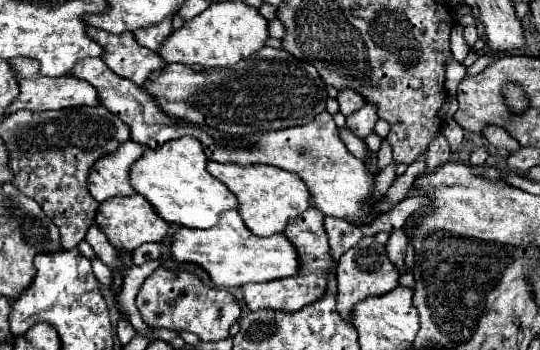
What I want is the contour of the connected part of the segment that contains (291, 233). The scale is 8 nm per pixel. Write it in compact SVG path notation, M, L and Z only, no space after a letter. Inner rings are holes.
M308 207L302 215L290 219L290 223L284 229L286 239L290 239L290 243L294 245L294 249L298 251L298 273L286 279L274 279L270 283L250 283L244 285L244 301L248 305L250 311L258 311L264 307L270 309L280 309L280 311L298 311L308 303L314 303L316 299L320 299L326 291L326 281L330 275L330 267L334 267L336 263L330 259L328 253L328 239L326 239L326 231L322 227L322 211L318 211L316 207Z

